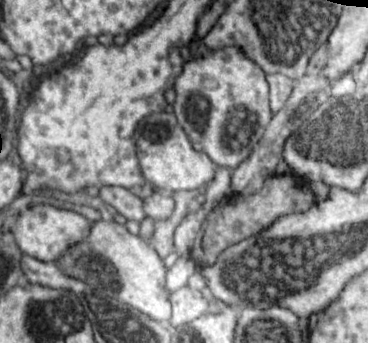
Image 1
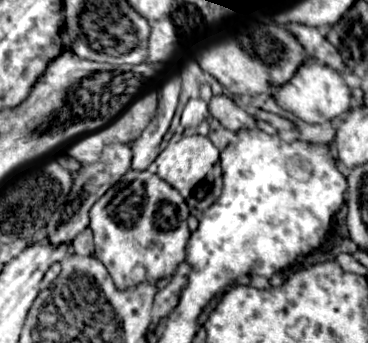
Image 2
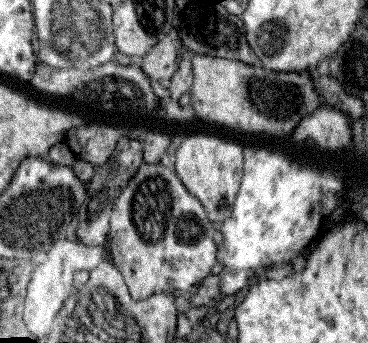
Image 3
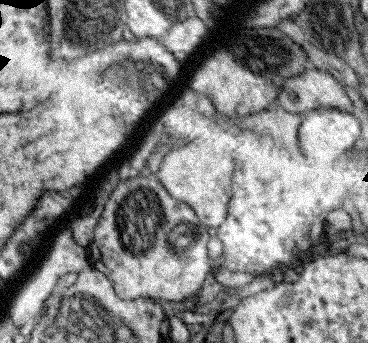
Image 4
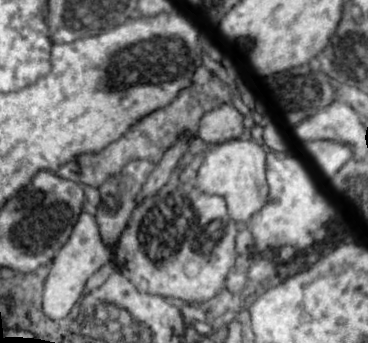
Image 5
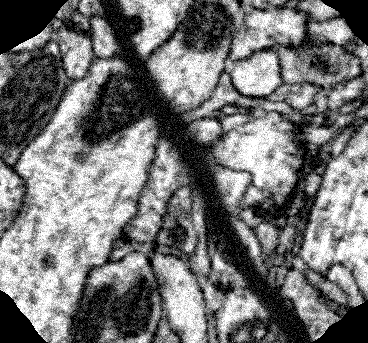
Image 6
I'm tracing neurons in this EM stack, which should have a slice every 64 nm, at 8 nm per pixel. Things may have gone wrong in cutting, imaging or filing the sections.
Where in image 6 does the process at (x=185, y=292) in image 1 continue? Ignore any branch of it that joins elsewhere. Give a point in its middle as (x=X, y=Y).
(x=106, y=40)

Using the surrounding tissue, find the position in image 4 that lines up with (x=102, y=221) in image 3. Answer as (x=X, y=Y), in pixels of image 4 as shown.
(x=86, y=228)

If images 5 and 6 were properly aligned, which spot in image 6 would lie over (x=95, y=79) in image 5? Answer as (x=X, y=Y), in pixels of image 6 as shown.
(x=71, y=164)

